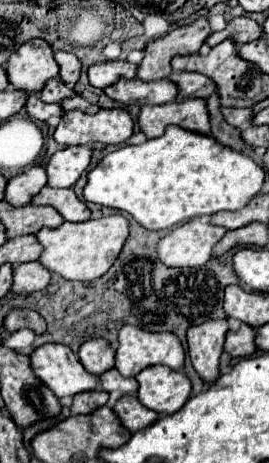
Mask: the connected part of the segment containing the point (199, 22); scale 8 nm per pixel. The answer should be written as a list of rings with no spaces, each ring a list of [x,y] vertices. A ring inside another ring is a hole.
[[[207,16],[197,18],[191,24],[179,26],[165,36],[151,40],[147,44],[147,52],[143,62],[139,64],[137,78],[151,82],[159,78],[167,78],[171,74],[171,58],[175,54],[195,54],[203,46],[203,42],[211,36],[211,24]]]

